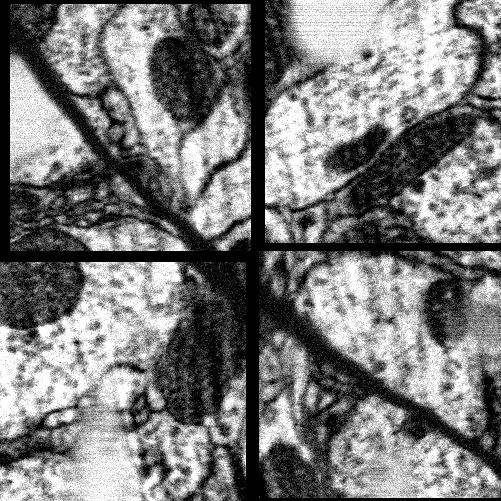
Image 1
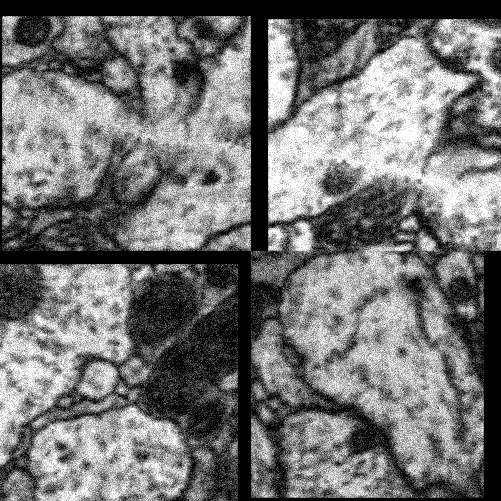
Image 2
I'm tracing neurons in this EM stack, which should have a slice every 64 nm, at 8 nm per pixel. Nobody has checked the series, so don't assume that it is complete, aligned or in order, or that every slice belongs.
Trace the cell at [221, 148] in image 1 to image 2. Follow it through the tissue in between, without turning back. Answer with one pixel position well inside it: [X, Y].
[241, 86]

